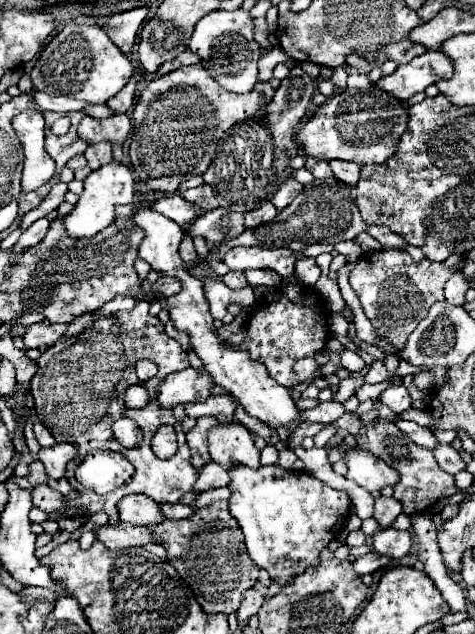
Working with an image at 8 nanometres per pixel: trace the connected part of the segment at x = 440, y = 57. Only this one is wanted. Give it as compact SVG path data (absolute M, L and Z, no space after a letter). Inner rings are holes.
M426 51L420 57L414 57L410 63L398 65L398 69L382 77L376 87L392 93L396 99L406 101L414 93L424 91L428 85L434 85L436 81L450 79L454 73L454 63L446 53L442 51Z

